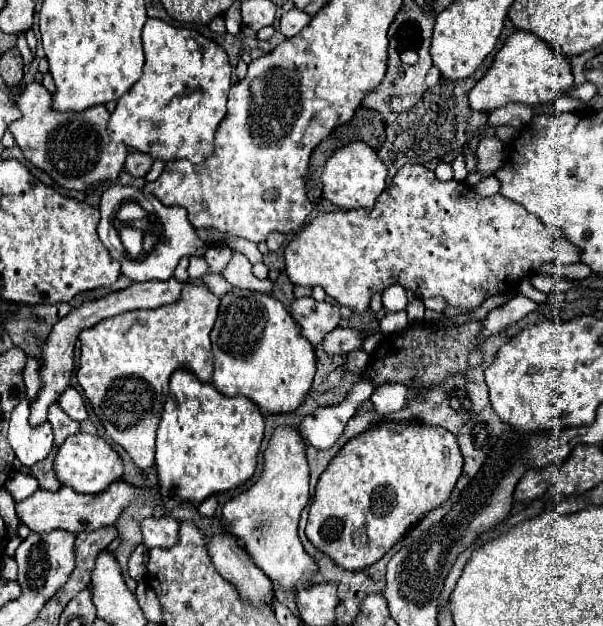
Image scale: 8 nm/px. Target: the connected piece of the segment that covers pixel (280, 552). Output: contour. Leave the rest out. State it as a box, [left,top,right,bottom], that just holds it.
[222,426,318,590]

